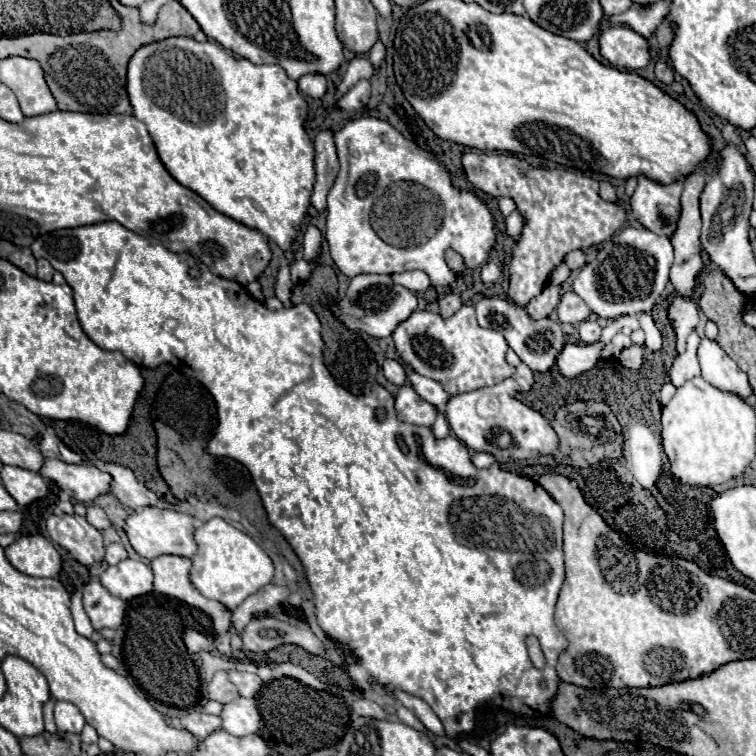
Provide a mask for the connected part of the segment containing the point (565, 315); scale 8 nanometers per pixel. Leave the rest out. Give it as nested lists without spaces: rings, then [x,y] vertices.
[[[566,291],[566,293],[560,295],[560,303],[556,307],[556,313],[558,313],[558,319],[562,323],[578,325],[578,323],[588,319],[590,309],[574,291]]]

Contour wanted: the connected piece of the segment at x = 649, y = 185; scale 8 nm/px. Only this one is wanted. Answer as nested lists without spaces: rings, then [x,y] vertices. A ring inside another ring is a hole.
[[[638,177],[638,187],[630,197],[630,211],[648,231],[670,239],[680,219],[680,191],[680,181],[660,185],[652,179]]]

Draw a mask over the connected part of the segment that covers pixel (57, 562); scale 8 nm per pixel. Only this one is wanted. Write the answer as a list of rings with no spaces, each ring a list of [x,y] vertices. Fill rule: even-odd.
[[[22,535],[4,553],[18,571],[32,577],[58,577],[62,567],[62,559],[52,541],[42,535]]]

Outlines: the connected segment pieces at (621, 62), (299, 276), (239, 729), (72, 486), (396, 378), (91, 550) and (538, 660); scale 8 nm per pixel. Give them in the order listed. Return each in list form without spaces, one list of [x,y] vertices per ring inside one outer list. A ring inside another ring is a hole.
[[[612,25],[600,33],[600,53],[618,69],[642,69],[650,63],[648,41],[626,25]]]
[[[300,259],[296,265],[290,265],[290,275],[292,275],[292,283],[300,283],[300,281],[306,281],[310,277],[310,271],[312,271],[312,265],[304,259]]]
[[[236,697],[232,703],[226,703],[220,713],[220,719],[222,719],[222,727],[236,737],[256,733],[260,727],[258,705],[254,699],[246,699],[246,697]]]
[[[44,457],[38,471],[42,477],[54,481],[64,493],[80,503],[92,503],[102,493],[108,493],[112,477],[94,465],[68,465],[56,457]]]
[[[386,359],[384,365],[382,365],[382,371],[384,371],[384,377],[388,381],[392,381],[394,385],[404,385],[406,383],[406,373],[404,373],[404,367],[394,361],[394,359]]]
[[[50,515],[46,519],[46,531],[54,543],[64,547],[78,563],[86,567],[102,561],[104,557],[102,535],[96,527],[86,521],[86,517]]]
[[[528,637],[528,651],[530,651],[532,663],[534,663],[536,667],[544,667],[544,653],[542,653],[536,637]]]

